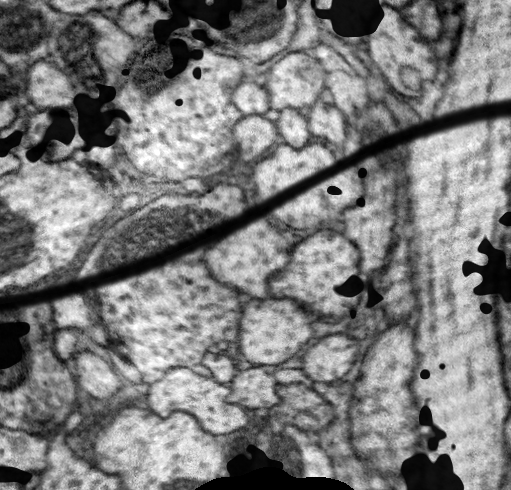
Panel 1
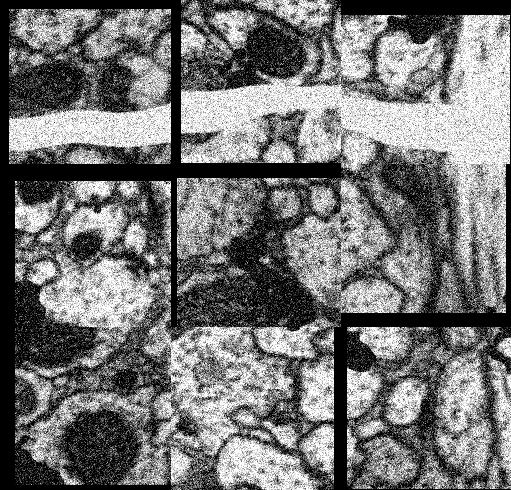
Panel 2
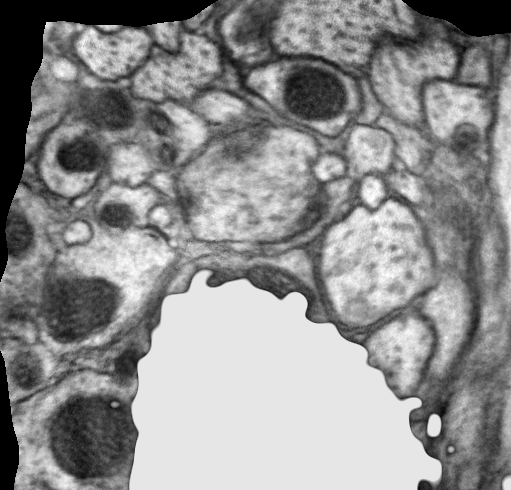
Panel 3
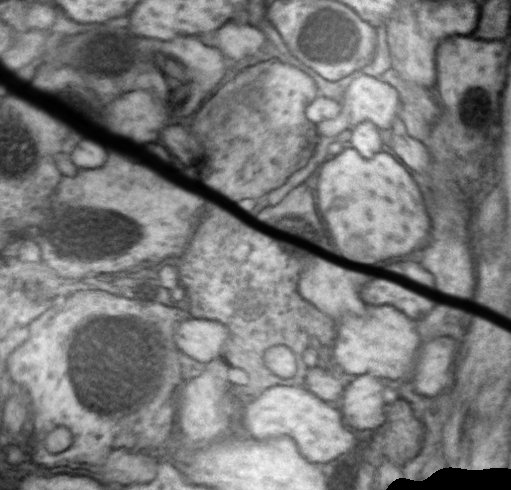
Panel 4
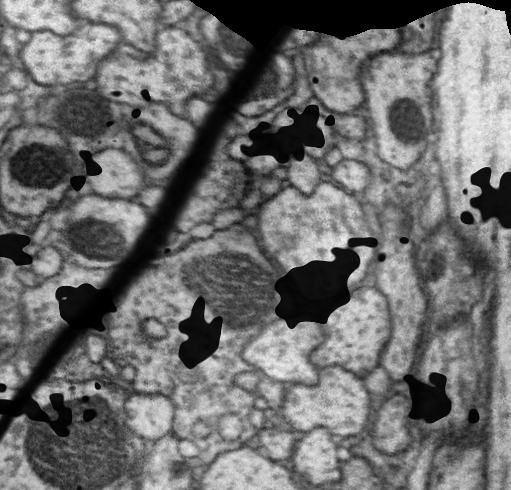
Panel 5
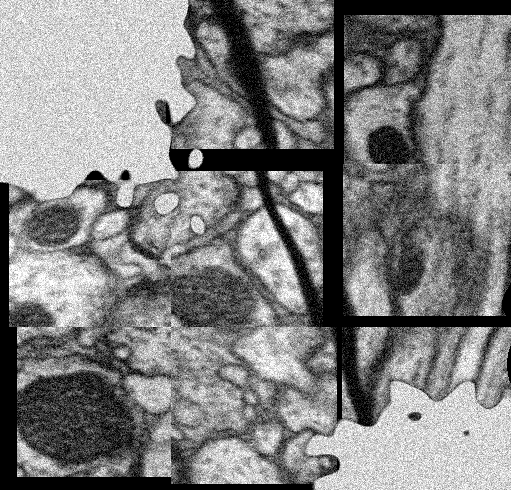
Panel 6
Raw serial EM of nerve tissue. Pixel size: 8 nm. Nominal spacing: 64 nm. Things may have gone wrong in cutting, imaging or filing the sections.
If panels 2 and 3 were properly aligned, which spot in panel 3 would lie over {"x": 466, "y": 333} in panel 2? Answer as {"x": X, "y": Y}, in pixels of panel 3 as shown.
{"x": 478, "y": 371}

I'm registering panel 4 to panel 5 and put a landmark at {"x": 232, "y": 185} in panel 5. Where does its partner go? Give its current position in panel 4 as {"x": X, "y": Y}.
{"x": 304, "y": 146}

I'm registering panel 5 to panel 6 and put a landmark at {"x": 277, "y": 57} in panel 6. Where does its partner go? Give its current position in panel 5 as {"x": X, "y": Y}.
{"x": 321, "y": 49}

